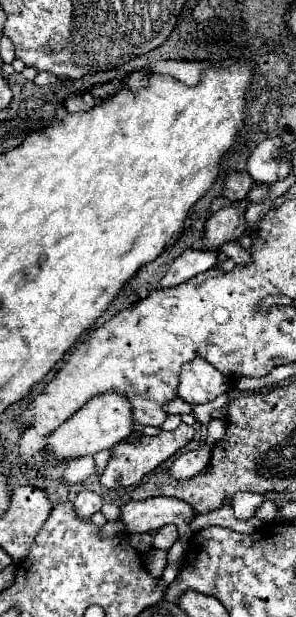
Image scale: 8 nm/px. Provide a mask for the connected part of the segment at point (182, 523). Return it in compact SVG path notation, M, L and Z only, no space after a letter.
M148 498L142 502L130 500L122 506L122 522L128 532L152 532L166 524L176 524L182 537L182 542L190 541L193 532L190 522L196 518L196 510L178 498Z

